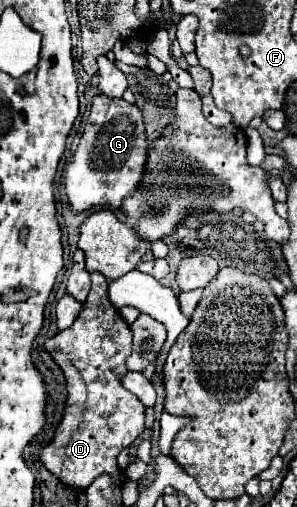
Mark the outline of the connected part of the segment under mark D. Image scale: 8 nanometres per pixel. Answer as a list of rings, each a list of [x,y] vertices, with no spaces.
[[[98,271],[92,273],[92,289],[88,293],[88,299],[84,301],[82,313],[76,317],[72,327],[64,329],[56,337],[48,339],[44,347],[48,349],[48,353],[54,357],[54,361],[64,371],[64,377],[68,381],[68,399],[66,399],[64,419],[56,429],[56,437],[42,451],[42,457],[40,457],[42,463],[62,483],[76,487],[76,489],[86,489],[102,473],[110,473],[114,479],[120,479],[118,477],[120,467],[116,463],[116,457],[124,447],[132,445],[138,439],[138,435],[144,431],[144,405],[134,397],[134,393],[126,391],[120,383],[122,375],[128,371],[126,359],[132,349],[132,331],[130,331],[128,323],[120,317],[118,309],[110,303],[108,279],[104,275],[100,275]]]

